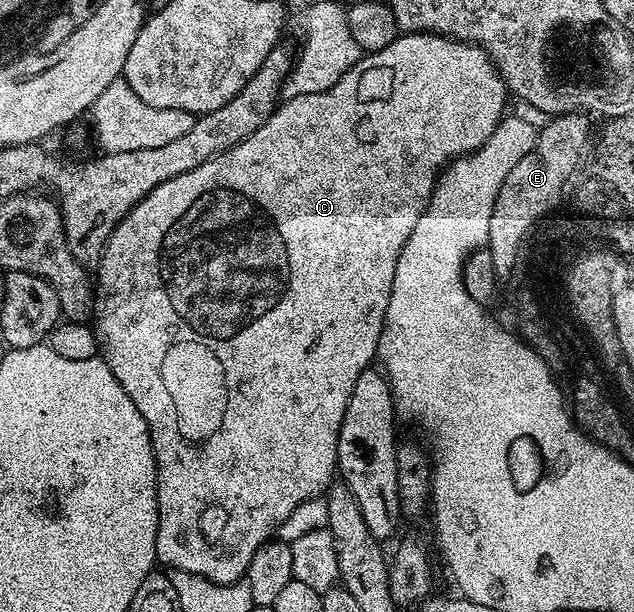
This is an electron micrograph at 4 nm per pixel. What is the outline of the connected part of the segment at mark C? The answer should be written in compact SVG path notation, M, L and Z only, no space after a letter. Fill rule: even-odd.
M401 33L386 48L382 48L373 54L364 54L359 62L345 72L340 80L328 91L315 92L310 96L294 96L284 98L276 111L242 144L230 148L221 154L215 154L206 164L198 164L190 172L182 172L182 176L174 176L174 180L166 180L166 184L158 184L154 192L150 192L143 198L135 208L114 228L110 240L104 249L104 255L100 258L100 265L96 274L96 298L94 297L94 329L99 353L104 363L114 372L118 384L134 400L134 408L142 412L142 420L146 420L148 431L152 437L152 451L156 461L156 495L158 496L158 536L156 537L156 560L161 567L168 570L181 570L190 572L194 576L202 576L214 584L230 584L239 582L245 577L247 566L254 557L263 542L268 541L277 533L279 526L298 504L311 498L319 499L321 495L333 485L338 474L336 465L336 453L338 452L338 432L342 428L342 416L346 416L346 404L350 404L350 392L354 392L354 384L358 376L362 376L364 370L373 365L376 358L378 340L382 336L382 324L386 320L386 304L390 304L390 288L394 288L394 268L398 268L398 256L410 240L410 232L414 232L414 224L418 224L418 216L428 207L428 201L432 199L432 190L436 186L436 180L449 164L466 154L473 154L498 128L501 118L505 117L504 105L510 99L510 91L505 86L502 76L496 71L496 65L489 58L488 52L473 42L460 42L456 38L446 38L443 34L410 34Z

